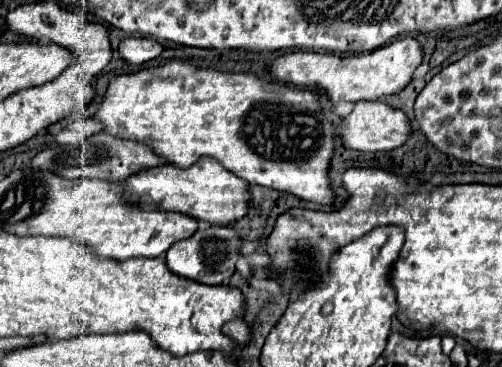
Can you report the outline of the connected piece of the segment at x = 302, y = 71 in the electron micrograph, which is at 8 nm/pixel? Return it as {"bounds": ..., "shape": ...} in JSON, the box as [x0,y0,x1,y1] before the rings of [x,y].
{"bounds":[269,35,423,103],"shape":[[[407,35],[371,53],[361,53],[361,55],[341,57],[333,53],[315,53],[315,51],[287,53],[275,59],[269,65],[269,71],[281,83],[323,89],[333,103],[341,103],[341,101],[357,103],[357,101],[375,101],[387,95],[401,93],[413,79],[413,73],[421,65],[421,61],[423,61],[421,43],[415,37]]]}

